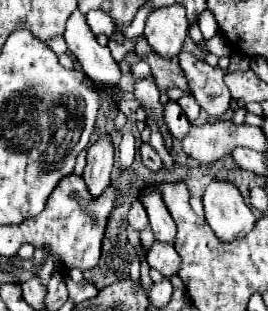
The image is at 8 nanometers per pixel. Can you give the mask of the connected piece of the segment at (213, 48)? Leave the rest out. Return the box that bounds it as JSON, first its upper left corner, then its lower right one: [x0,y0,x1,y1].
[205,37,233,57]

